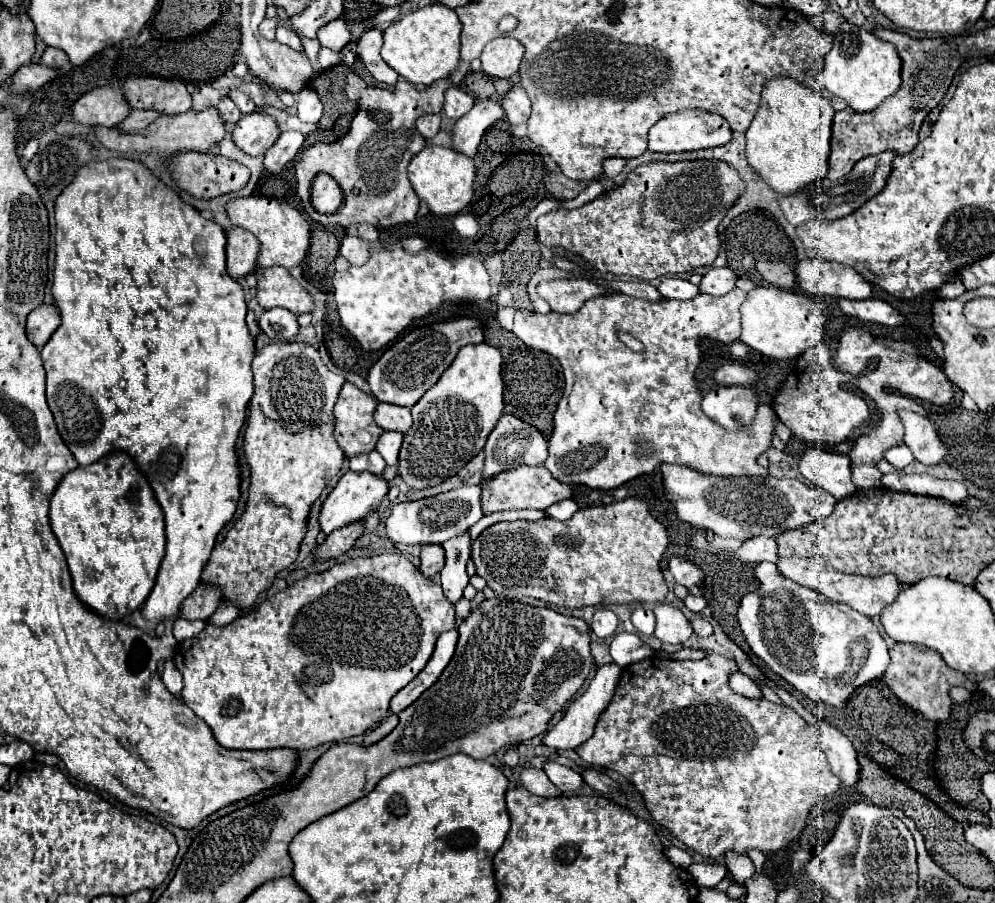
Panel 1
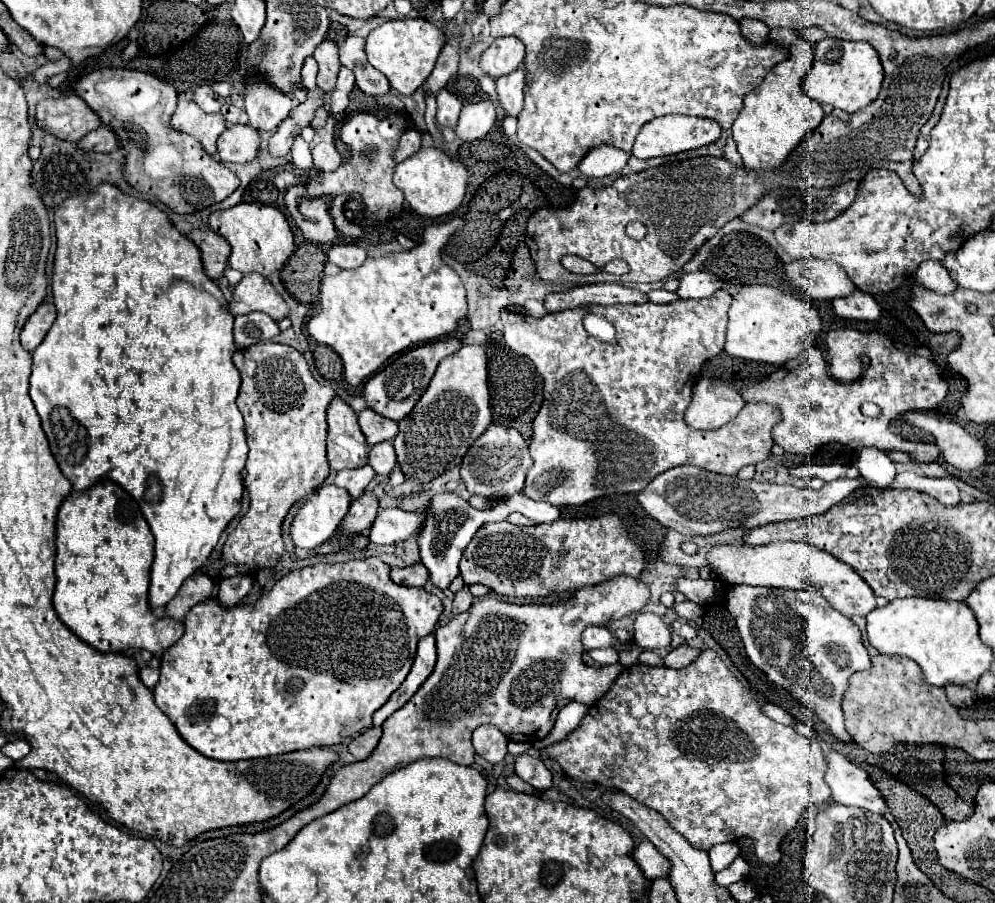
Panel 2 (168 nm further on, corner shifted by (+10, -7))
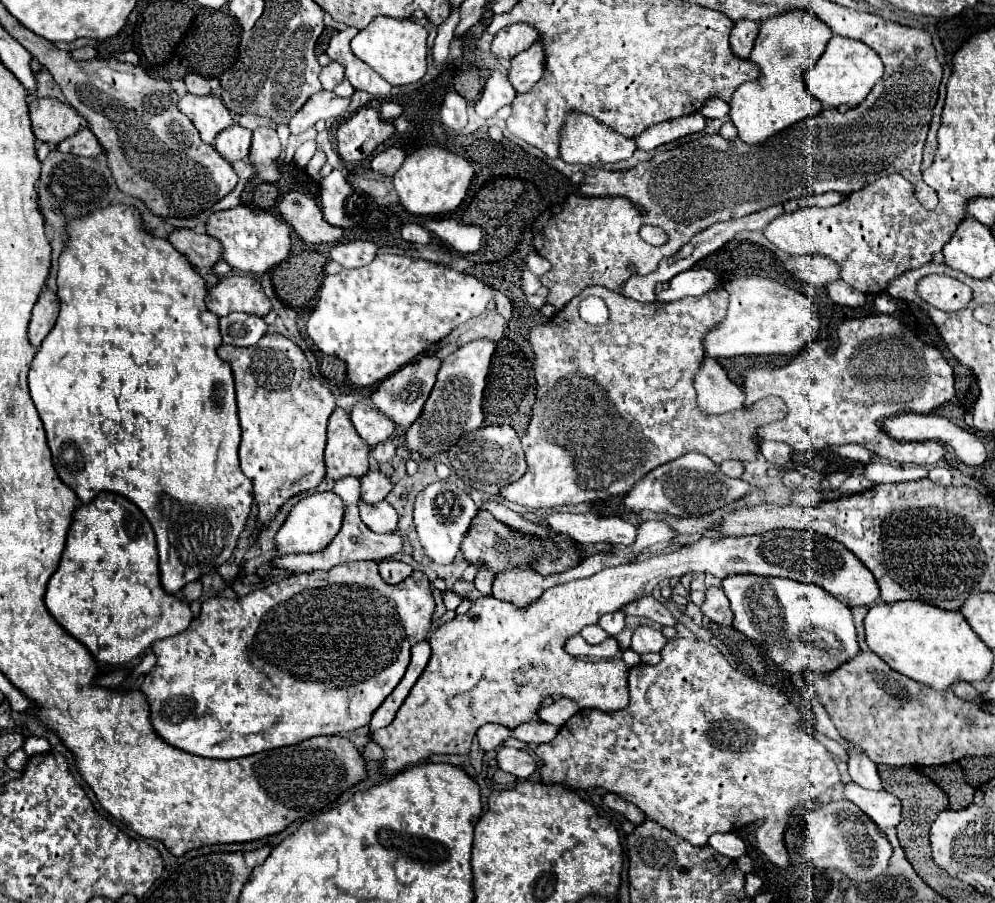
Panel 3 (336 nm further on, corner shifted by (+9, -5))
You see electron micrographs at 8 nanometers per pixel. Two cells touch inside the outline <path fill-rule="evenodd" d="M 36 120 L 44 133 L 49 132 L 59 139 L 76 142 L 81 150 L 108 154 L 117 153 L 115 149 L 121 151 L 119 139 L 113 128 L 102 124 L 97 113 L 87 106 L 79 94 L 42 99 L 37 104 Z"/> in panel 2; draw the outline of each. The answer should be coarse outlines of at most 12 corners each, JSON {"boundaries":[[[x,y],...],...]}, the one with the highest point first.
{"boundaries":[[[79,94],[42,99],[44,133],[76,143],[102,124]],[[101,124],[77,142],[81,150],[121,151],[112,127]]]}

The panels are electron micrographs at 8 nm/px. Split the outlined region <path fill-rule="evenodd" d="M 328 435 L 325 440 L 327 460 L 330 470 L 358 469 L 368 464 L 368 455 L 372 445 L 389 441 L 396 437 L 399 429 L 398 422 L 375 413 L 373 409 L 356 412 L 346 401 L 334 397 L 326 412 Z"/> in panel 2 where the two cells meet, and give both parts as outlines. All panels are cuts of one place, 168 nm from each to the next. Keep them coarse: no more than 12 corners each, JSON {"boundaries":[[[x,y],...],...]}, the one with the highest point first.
{"boundaries":[[[334,397],[326,412],[330,470],[368,464],[358,412]],[[369,408],[358,423],[371,446],[392,440],[398,422]]]}

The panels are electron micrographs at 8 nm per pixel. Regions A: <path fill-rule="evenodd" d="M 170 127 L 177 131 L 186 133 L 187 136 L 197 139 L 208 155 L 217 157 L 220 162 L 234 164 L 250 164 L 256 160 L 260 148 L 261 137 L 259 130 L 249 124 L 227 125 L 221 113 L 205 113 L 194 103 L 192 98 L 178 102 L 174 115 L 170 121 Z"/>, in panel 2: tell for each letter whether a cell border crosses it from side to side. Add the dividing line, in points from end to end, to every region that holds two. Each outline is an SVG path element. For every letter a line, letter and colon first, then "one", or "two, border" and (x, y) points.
A: two, border (227, 125), (216, 139), (215, 149), (217, 156)

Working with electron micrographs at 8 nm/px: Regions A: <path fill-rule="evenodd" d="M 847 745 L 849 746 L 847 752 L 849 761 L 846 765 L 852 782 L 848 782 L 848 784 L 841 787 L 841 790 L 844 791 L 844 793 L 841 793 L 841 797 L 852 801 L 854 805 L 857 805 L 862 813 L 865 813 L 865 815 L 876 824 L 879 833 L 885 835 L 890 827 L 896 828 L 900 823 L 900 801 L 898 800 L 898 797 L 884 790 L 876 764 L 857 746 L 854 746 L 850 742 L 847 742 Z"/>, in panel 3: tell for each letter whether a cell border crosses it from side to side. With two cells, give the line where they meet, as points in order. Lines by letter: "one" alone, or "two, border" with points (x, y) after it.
A: two, border (852, 782), (863, 788), (883, 790)

